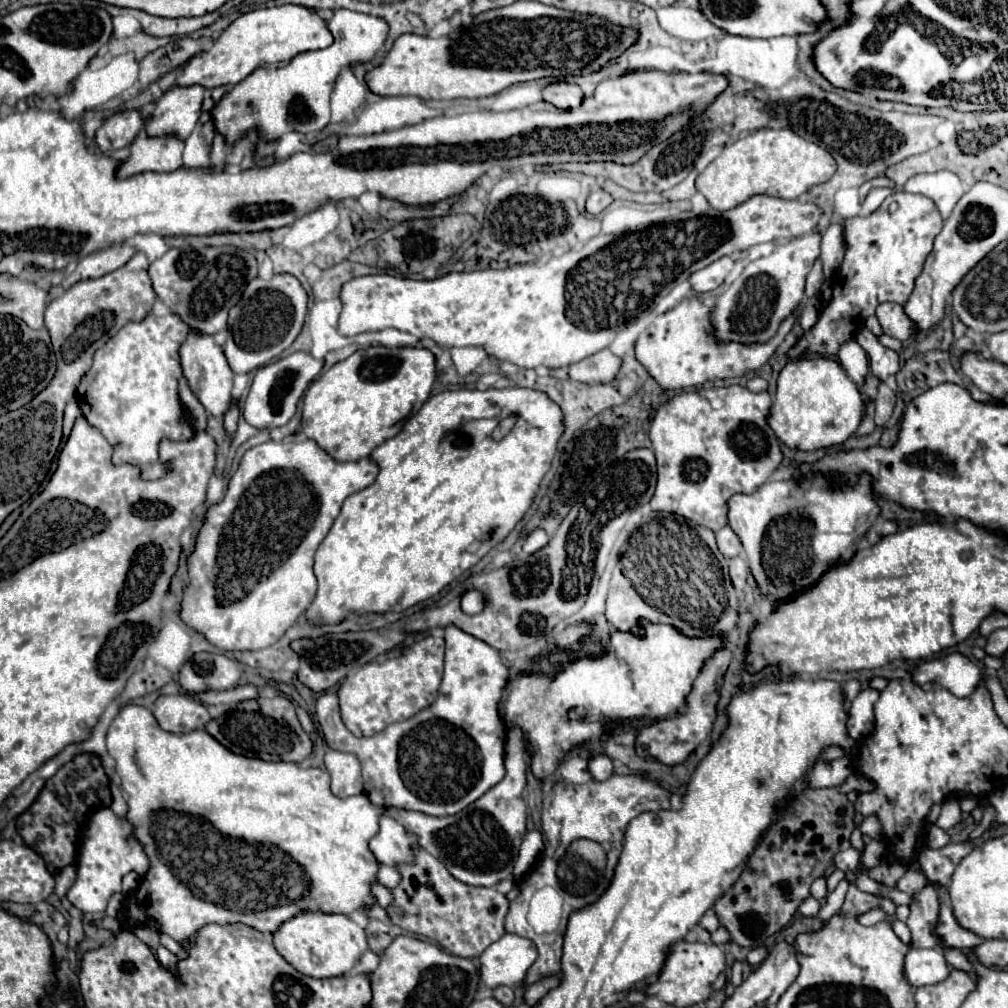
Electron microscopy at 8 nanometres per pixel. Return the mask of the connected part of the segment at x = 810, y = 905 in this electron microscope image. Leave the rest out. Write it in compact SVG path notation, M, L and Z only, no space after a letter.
M809 896L800 906L798 911L803 914L804 917L814 918L820 910L820 902Z

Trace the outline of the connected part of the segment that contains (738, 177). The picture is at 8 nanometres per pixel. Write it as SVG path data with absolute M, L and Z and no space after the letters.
M759 129L725 147L723 153L697 177L695 187L705 195L713 209L727 211L759 193L781 199L797 199L813 185L829 181L835 169L837 163L831 153L811 141L805 141L791 129Z

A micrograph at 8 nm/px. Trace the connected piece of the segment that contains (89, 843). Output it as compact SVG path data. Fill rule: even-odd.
M109 807L95 809L87 827L81 833L77 847L77 879L73 887L67 891L67 899L83 913L103 913L109 897L115 891L121 891L121 879L129 871L137 871L143 875L147 871L147 857L137 841L127 841L127 833L131 833L131 825L125 819L119 819Z

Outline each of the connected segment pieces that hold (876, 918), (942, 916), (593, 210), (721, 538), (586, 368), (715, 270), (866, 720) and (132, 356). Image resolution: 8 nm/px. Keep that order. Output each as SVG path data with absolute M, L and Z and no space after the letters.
M871 909L859 916L858 921L864 926L870 926L885 921L887 914L881 909Z
M948 891L941 892L939 896L939 923L937 923L937 933L943 937L943 943L947 947L955 947L955 949L963 949L969 947L973 949L975 945L979 945L983 939L979 935L975 935L973 931L961 927L957 923L957 919L953 917L953 909L949 902Z
M595 191L589 195L587 199L587 211L591 215L599 215L605 207L609 207L613 203L613 197L607 191Z
M725 525L723 529L717 531L717 547L719 547L719 551L721 551L727 559L743 553L741 541L739 541L739 537L735 535L735 531L733 531L729 525Z
M603 349L579 363L573 363L569 367L569 377L573 381L599 385L599 383L613 381L619 369L621 369L621 357L613 355L609 349Z
M721 257L721 259L717 259L715 263L707 265L705 269L693 273L693 275L689 277L691 287L693 287L697 293L713 291L713 289L717 289L717 287L725 281L725 277L729 275L731 269L733 269L733 259L731 259L731 257Z
M863 689L851 703L847 711L847 733L851 739L859 741L867 737L873 731L875 719L873 719L873 705L879 699L879 691L875 689Z
M173 313L165 317L147 315L141 323L127 323L115 337L111 337L101 349L95 351L91 369L83 375L79 387L77 387L77 403L85 415L85 419L101 431L101 435L109 441L113 447L113 465L137 465L141 469L141 477L145 481L149 479L161 479L167 475L167 465L159 461L159 441L163 437L171 441L187 441L193 437L193 429L189 423L181 421L179 417L183 413L179 405L177 395L177 381L183 375L179 365L179 345L187 339L189 327Z

